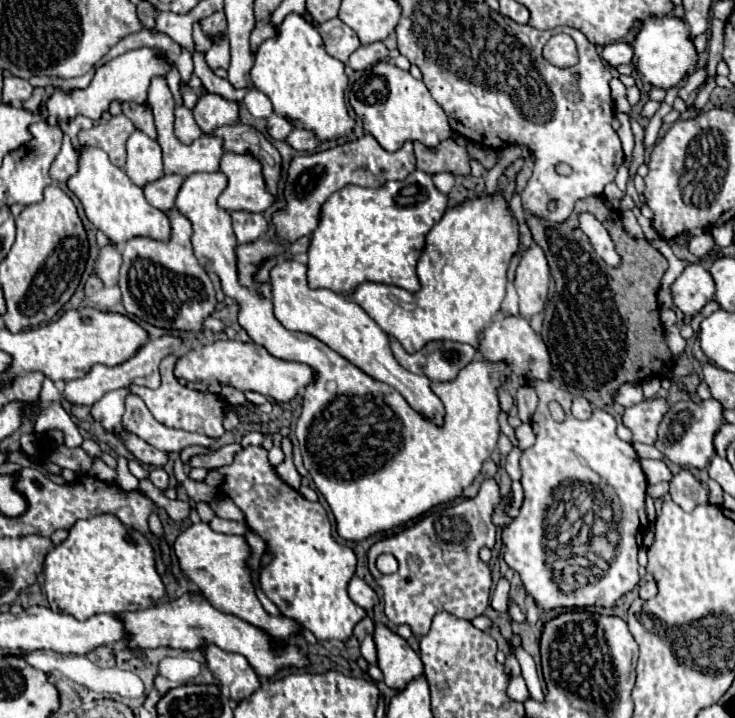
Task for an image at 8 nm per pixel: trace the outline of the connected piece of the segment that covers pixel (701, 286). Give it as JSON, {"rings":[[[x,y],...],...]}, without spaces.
{"rings":[[[690,264],[672,284],[674,304],[684,312],[684,324],[690,324],[692,318],[710,302],[714,300],[716,284],[712,274],[700,266]]]}

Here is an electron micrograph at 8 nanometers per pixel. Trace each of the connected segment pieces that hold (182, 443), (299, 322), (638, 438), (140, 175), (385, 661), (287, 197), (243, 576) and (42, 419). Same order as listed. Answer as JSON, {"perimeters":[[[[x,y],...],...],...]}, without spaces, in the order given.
{"perimeters":[[[[138,396],[126,398],[126,412],[122,420],[122,428],[130,434],[136,434],[150,446],[162,450],[162,452],[180,452],[182,448],[190,444],[202,444],[212,446],[218,438],[210,438],[196,432],[186,430],[174,430],[154,420],[154,416],[148,412],[146,404]]],[[[294,258],[280,260],[272,270],[270,270],[270,286],[272,286],[272,302],[274,302],[274,316],[276,320],[296,332],[310,334],[330,346],[334,352],[350,360],[354,366],[358,366],[362,372],[368,376],[390,384],[396,388],[406,402],[420,412],[422,416],[430,418],[436,424],[442,424],[444,416],[444,406],[440,398],[430,390],[430,380],[420,374],[412,374],[406,368],[402,368],[388,344],[388,334],[348,296],[344,298],[342,294],[334,294],[332,290],[312,290],[306,284],[306,266],[296,262]]],[[[658,396],[624,410],[624,426],[632,432],[632,442],[654,444],[662,416],[668,412],[668,400]]],[[[136,130],[126,142],[126,174],[136,186],[144,186],[152,180],[158,180],[162,172],[162,150],[156,140],[150,140],[146,134]]],[[[376,624],[374,642],[378,650],[378,666],[390,688],[402,690],[410,680],[422,676],[424,666],[420,656],[386,624]]],[[[364,134],[358,140],[322,152],[294,156],[290,160],[288,176],[284,184],[284,208],[272,214],[272,224],[276,228],[278,242],[288,246],[302,236],[310,236],[318,226],[320,206],[340,188],[348,184],[378,188],[390,180],[404,180],[414,170],[416,170],[416,156],[412,150],[412,142],[406,142],[396,152],[386,152],[370,134]]],[[[206,522],[192,524],[186,528],[174,542],[174,552],[180,562],[180,570],[184,576],[196,584],[196,588],[204,594],[204,598],[220,612],[234,614],[262,630],[266,630],[276,642],[284,642],[290,634],[296,634],[300,630],[300,624],[296,620],[290,620],[286,616],[268,616],[256,598],[254,586],[250,582],[250,570],[246,568],[246,558],[250,554],[250,548],[242,536],[228,536],[214,532]]],[[[46,378],[42,382],[40,410],[38,410],[34,426],[44,428],[44,430],[50,430],[50,428],[62,430],[68,448],[76,448],[76,446],[82,444],[82,436],[78,432],[78,426],[72,422],[70,414],[62,408],[60,392],[56,390],[56,386],[54,386],[54,382],[50,378]]]]}

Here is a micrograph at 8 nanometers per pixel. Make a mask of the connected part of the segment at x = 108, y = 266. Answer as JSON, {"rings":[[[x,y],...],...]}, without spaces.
{"rings":[[[106,244],[100,248],[100,260],[98,260],[98,276],[104,282],[104,286],[118,284],[118,270],[122,266],[122,252],[116,244]]]}

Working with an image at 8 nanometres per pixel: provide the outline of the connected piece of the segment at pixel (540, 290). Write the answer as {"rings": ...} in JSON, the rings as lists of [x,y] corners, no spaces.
{"rings":[[[532,244],[522,254],[514,280],[516,292],[520,296],[520,316],[530,318],[532,314],[540,314],[544,310],[548,284],[550,284],[550,270],[546,256],[538,244]]]}

